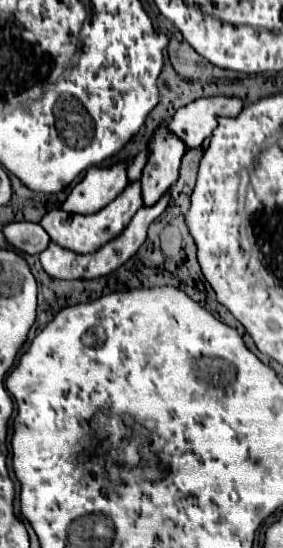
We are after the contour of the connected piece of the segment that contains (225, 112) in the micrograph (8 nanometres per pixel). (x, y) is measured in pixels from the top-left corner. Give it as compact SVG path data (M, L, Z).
M198 98L176 110L176 116L170 120L170 128L188 148L198 148L206 138L212 136L212 130L218 126L218 118L236 116L242 108L244 102L240 98Z

